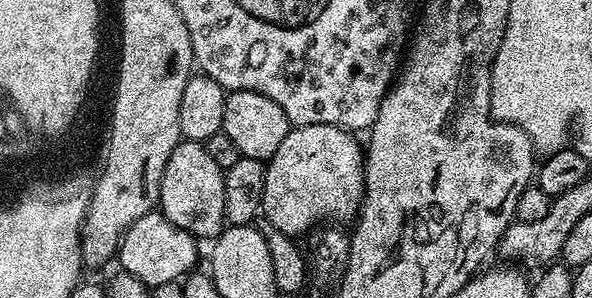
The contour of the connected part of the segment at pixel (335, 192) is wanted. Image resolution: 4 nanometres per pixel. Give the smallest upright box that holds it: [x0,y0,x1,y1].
[263,123,365,237]

